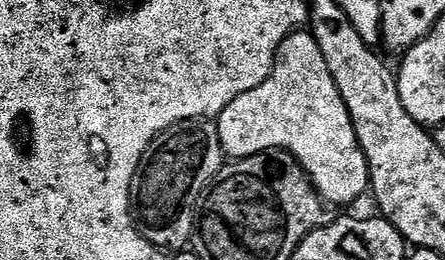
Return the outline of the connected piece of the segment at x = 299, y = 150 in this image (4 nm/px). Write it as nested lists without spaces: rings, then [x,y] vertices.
[[[309,30],[293,31],[275,53],[270,76],[256,85],[256,89],[240,93],[232,105],[220,112],[216,122],[223,152],[231,160],[247,159],[265,151],[287,151],[296,157],[314,184],[314,190],[327,204],[354,203],[370,191],[370,166],[360,149],[352,117],[348,117],[344,97],[340,97],[340,89],[336,89],[336,81],[332,81],[332,72],[324,61],[324,53],[320,53],[320,45],[316,45],[316,37]]]

